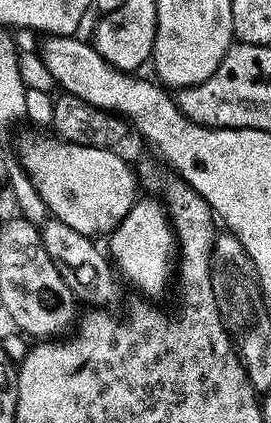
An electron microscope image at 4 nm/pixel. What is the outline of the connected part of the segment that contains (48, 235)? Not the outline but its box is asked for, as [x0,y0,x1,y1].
[42,220,121,308]

